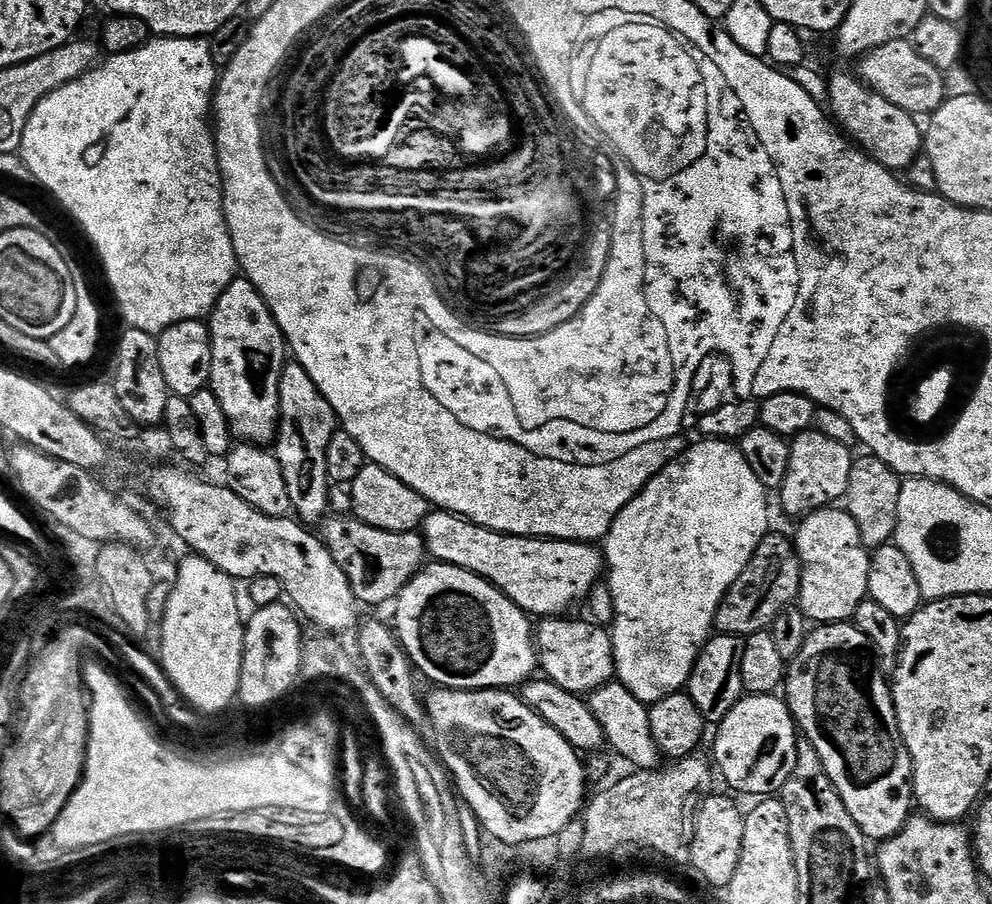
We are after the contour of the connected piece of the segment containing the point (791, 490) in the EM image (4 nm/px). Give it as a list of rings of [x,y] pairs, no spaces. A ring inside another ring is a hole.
[[[818,431],[799,432],[797,436],[791,437],[790,466],[786,470],[783,486],[778,490],[781,506],[795,518],[803,518],[810,512],[817,512],[820,508],[843,501],[848,495],[853,459],[851,447]]]

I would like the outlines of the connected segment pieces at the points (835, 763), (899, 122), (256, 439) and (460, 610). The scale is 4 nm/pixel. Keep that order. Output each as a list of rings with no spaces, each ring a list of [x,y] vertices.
[[[841,622],[838,624],[822,624],[813,627],[811,631],[809,631],[807,638],[804,639],[802,650],[798,650],[798,654],[787,665],[786,675],[782,685],[783,699],[792,712],[792,718],[796,722],[797,729],[802,733],[803,739],[809,740],[814,746],[814,750],[818,750],[818,758],[822,758],[822,766],[826,770],[830,782],[835,786],[837,794],[842,798],[842,802],[846,806],[850,818],[854,818],[854,822],[860,827],[862,834],[869,841],[876,840],[875,842],[883,842],[891,838],[894,834],[898,834],[898,830],[902,830],[902,826],[914,812],[912,759],[906,750],[906,742],[900,733],[898,718],[896,717],[894,702],[892,701],[892,689],[889,681],[883,674],[885,675],[874,659],[872,644],[866,638],[866,634],[862,634],[862,630],[856,628],[855,623]]]
[[[836,72],[827,77],[827,82],[826,104],[831,119],[839,125],[853,145],[877,160],[889,172],[900,174],[911,168],[922,152],[922,128],[921,125],[920,128],[916,125],[917,117],[872,91],[859,75]]]
[[[237,278],[230,282],[230,286],[226,286],[212,307],[210,331],[212,365],[208,383],[218,402],[222,402],[222,414],[226,414],[233,437],[246,444],[271,445],[280,427],[280,375],[286,363],[286,341],[262,294],[247,278]]]
[[[439,562],[429,563],[427,567],[417,572],[415,578],[403,588],[398,599],[395,601],[394,607],[396,607],[396,624],[394,623],[394,631],[399,637],[400,644],[404,647],[415,671],[419,673],[421,677],[424,675],[426,679],[433,680],[431,682],[433,685],[442,688],[454,688],[466,692],[474,692],[482,688],[512,690],[533,679],[535,672],[532,671],[537,671],[538,653],[534,639],[534,624],[531,624],[533,621],[530,619],[529,613],[523,612],[505,592],[498,591],[490,581],[483,580],[482,577],[473,572],[467,572],[465,568],[459,568],[453,564],[441,564]]]

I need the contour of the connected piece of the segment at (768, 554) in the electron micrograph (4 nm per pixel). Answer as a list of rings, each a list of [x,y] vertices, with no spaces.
[[[769,534],[762,538],[746,570],[730,586],[716,611],[714,628],[725,636],[747,638],[756,632],[769,631],[783,608],[795,605],[800,595],[800,559],[793,541]]]

